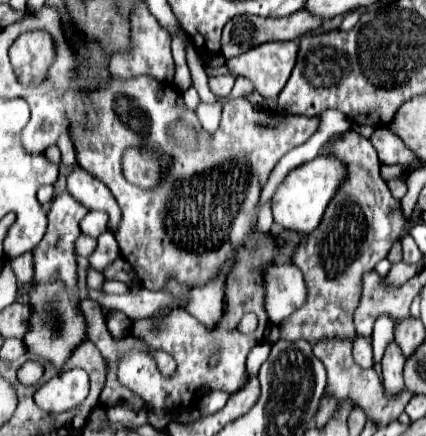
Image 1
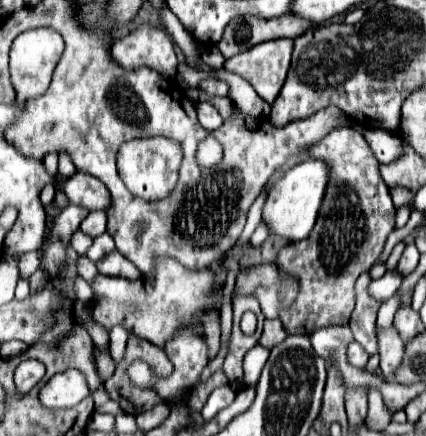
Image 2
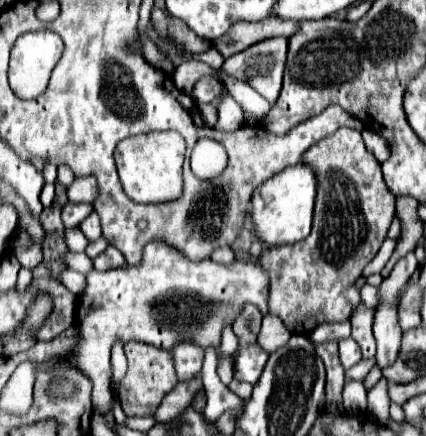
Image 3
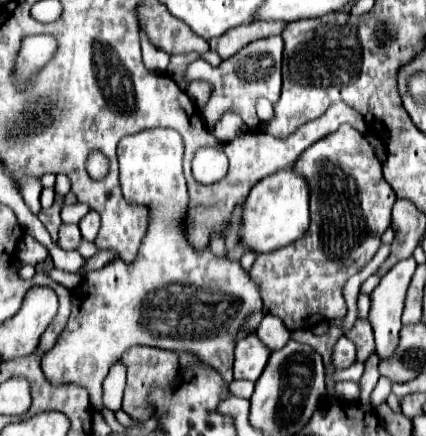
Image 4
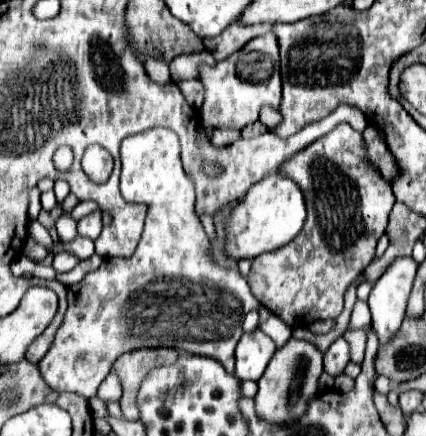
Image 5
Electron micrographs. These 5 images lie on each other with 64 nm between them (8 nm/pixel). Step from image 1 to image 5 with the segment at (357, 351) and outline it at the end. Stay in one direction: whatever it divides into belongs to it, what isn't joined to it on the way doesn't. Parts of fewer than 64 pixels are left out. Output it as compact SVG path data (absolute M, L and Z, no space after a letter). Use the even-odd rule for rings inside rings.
M342 338L332 342L332 346L324 352L324 372L328 372L330 376L340 374L346 368L346 364L350 362L348 352L350 352L348 342L344 342Z

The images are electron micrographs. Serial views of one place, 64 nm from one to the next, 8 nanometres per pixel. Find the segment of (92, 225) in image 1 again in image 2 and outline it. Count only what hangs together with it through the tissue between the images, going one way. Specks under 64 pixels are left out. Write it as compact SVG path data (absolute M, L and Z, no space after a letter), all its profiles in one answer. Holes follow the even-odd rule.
M90 212L82 224L80 224L80 230L84 234L88 234L90 238L96 238L100 234L106 232L106 214L104 212Z

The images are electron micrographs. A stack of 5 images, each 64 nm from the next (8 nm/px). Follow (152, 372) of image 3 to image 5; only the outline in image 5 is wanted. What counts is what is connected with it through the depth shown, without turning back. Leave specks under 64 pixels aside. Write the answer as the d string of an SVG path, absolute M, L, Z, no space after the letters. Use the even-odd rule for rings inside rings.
M146 348L146 350L132 350L126 352L116 360L112 366L112 372L120 378L122 384L122 398L120 398L120 408L122 408L122 418L124 420L138 420L138 410L136 410L136 390L142 382L142 378L158 366L172 364L178 358L176 348Z

